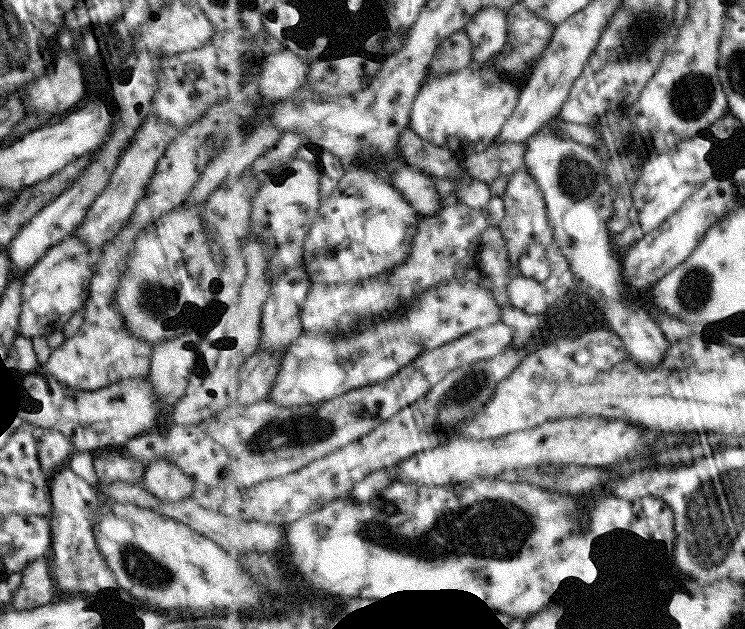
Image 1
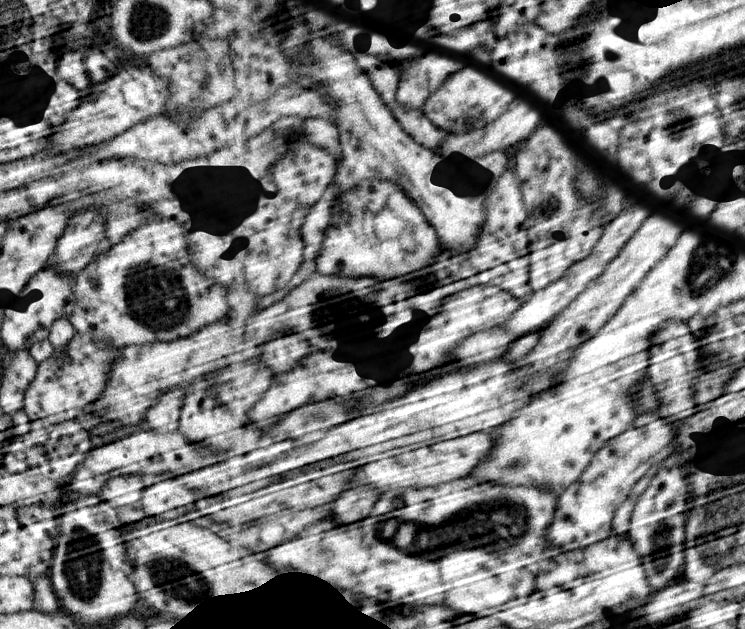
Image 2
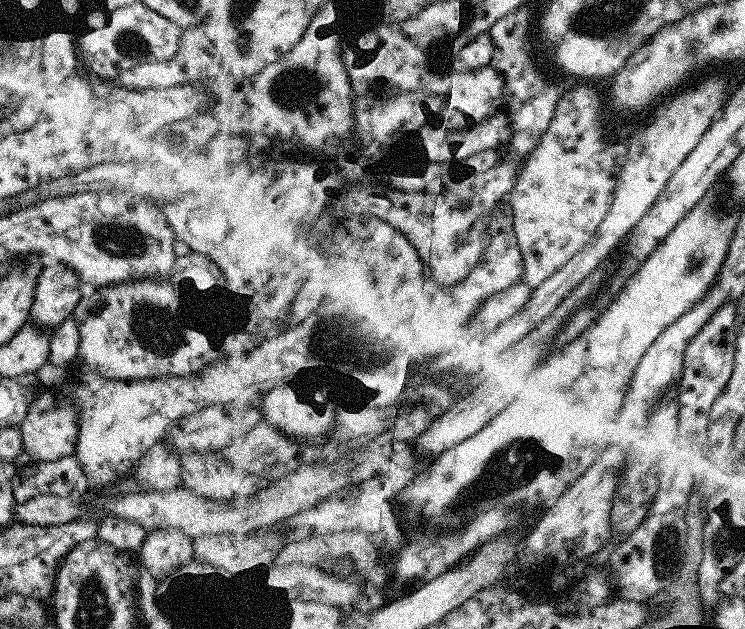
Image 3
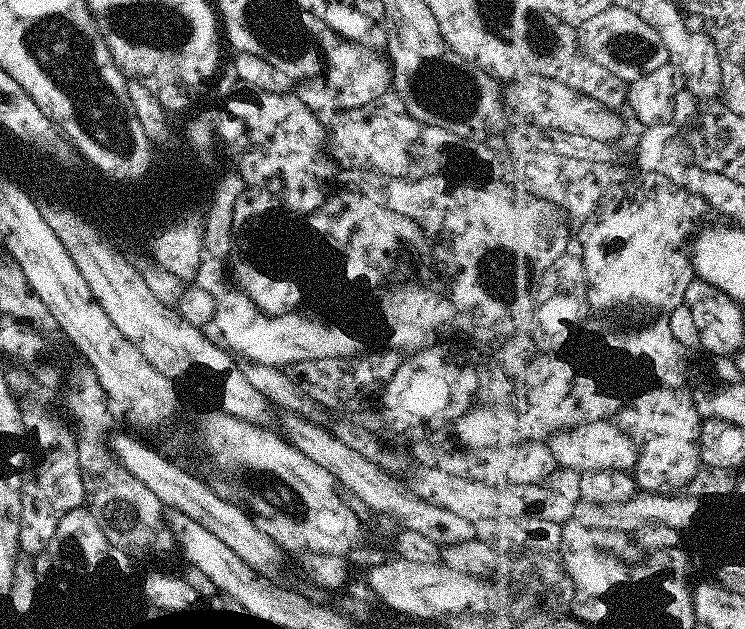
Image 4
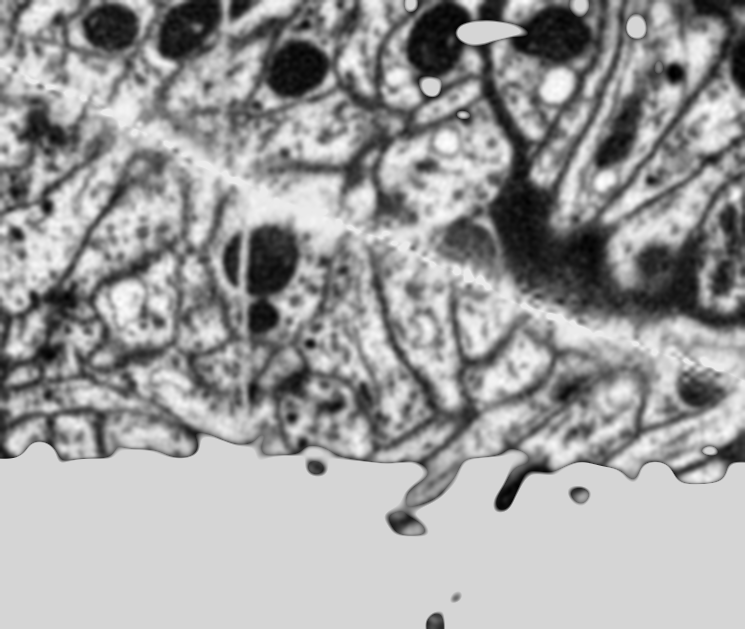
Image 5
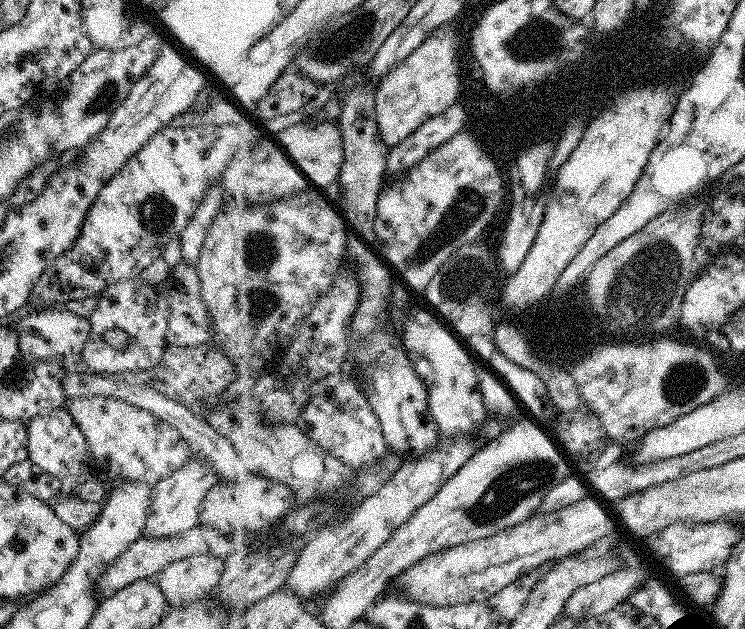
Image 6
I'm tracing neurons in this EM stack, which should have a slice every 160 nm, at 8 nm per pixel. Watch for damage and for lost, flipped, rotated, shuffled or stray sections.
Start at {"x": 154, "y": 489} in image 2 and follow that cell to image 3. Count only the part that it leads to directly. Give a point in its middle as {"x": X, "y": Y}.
{"x": 166, "y": 550}

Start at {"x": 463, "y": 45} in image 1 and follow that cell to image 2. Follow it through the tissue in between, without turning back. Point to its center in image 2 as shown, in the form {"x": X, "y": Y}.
{"x": 422, "y": 78}

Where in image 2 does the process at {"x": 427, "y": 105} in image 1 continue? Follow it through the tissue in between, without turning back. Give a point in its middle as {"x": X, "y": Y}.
{"x": 481, "y": 93}

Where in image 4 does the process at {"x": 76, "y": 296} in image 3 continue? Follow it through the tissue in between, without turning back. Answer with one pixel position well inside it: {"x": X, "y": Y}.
{"x": 720, "y": 323}

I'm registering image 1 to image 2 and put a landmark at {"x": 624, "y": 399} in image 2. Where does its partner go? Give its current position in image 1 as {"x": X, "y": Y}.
{"x": 616, "y": 413}

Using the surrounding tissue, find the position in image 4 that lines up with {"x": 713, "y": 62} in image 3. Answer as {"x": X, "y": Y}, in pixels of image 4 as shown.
{"x": 16, "y": 66}

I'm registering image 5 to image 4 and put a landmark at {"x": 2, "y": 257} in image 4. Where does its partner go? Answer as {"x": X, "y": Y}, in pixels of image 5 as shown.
{"x": 723, "y": 270}

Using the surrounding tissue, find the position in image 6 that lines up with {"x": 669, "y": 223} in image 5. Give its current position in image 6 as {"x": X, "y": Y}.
{"x": 668, "y": 237}

